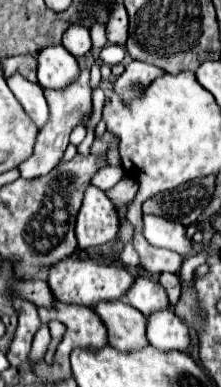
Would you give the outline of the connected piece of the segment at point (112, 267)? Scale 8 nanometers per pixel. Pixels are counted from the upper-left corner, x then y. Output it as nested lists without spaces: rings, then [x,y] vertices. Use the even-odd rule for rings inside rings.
[[[69,256],[55,266],[51,266],[47,284],[53,292],[53,296],[59,302],[65,304],[81,304],[93,308],[101,300],[119,300],[133,284],[133,274],[127,272],[127,268],[119,264],[105,264],[93,258],[81,258],[81,256]]]

